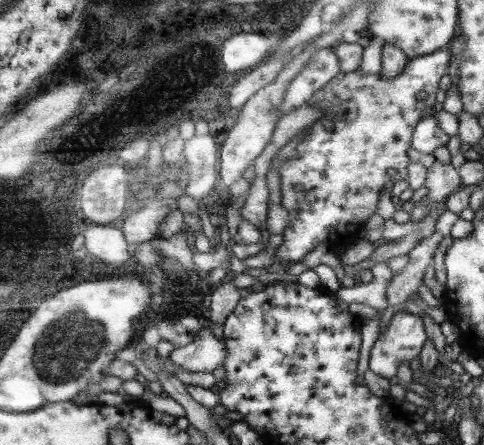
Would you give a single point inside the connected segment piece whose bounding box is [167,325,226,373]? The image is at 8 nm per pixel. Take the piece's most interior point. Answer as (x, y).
(205, 353)

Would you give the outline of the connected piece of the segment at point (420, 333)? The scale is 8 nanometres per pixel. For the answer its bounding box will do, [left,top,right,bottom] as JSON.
[368,310,427,380]

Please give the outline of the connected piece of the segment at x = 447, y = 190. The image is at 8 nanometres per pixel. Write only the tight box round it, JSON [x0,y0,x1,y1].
[424,161,461,213]

